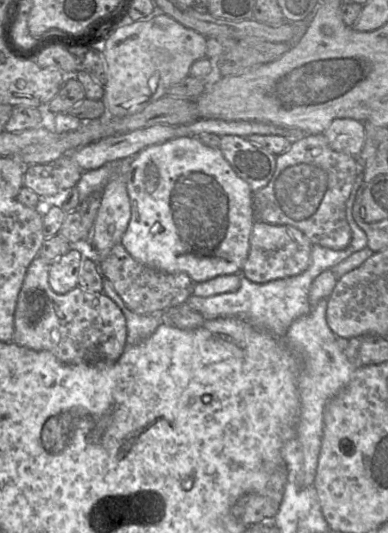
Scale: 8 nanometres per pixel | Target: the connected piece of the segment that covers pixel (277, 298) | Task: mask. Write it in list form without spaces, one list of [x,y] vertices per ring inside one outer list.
[[[350,211],[350,228],[352,239],[346,249],[335,250],[313,244],[311,248],[311,261],[309,267],[301,274],[276,279],[265,283],[251,282],[241,276],[240,286],[232,292],[220,293],[207,297],[190,296],[186,304],[204,319],[215,319],[219,317],[239,317],[247,320],[256,327],[268,332],[278,339],[283,339],[292,322],[307,315],[312,306],[309,300],[309,290],[313,280],[323,271],[330,270],[356,251],[366,248],[367,237],[362,228],[352,219]]]

